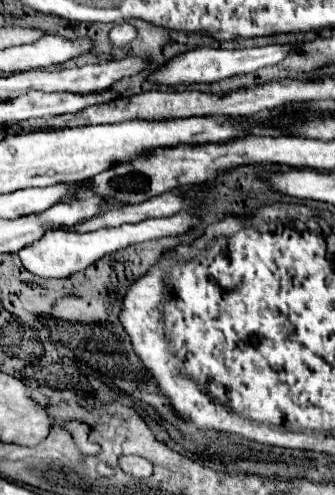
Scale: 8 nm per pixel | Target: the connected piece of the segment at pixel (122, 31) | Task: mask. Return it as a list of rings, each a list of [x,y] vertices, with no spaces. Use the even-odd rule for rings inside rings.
[[[118,23],[118,25],[114,25],[114,29],[110,31],[110,41],[112,41],[112,45],[116,45],[116,47],[122,47],[122,45],[130,43],[134,37],[136,37],[136,27],[130,25],[130,23]]]

